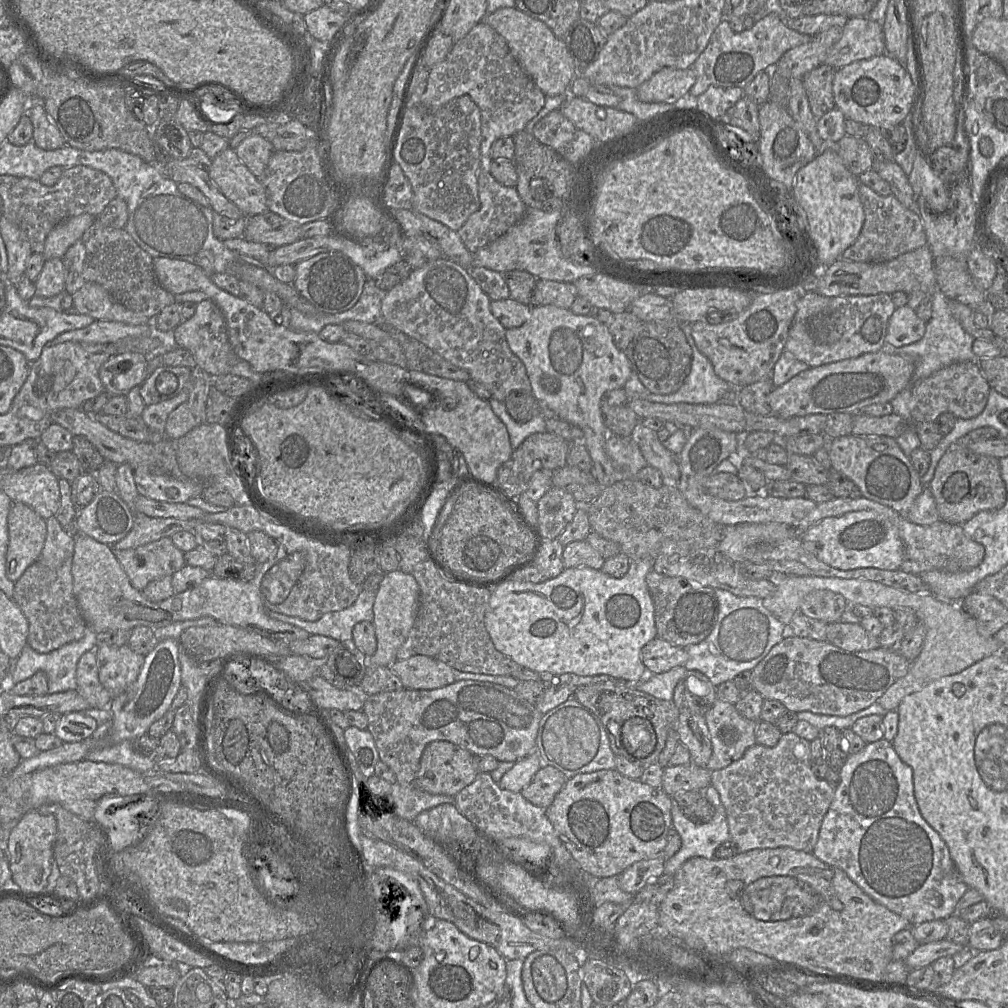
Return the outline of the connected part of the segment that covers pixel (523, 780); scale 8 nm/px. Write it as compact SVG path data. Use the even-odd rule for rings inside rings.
M535 748L526 757L516 761L514 766L503 775L498 785L504 790L521 792L541 767L541 756Z

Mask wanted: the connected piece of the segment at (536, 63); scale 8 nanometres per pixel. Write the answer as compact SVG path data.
M500 8L485 15L481 22L492 27L508 44L508 47L525 73L546 96L557 96L569 91L572 81L580 75L563 40L558 39L549 27L514 8Z

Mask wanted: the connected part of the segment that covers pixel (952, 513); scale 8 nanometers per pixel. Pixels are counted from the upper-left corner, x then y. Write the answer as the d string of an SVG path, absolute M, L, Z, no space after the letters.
M953 443L940 458L930 489L940 521L961 525L981 511L994 511L1006 502L1006 487L1001 477L999 459L968 449L965 443Z

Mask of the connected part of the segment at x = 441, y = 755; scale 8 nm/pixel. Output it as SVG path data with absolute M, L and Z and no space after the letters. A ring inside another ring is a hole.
M436 740L424 748L419 769L413 781L415 787L429 794L455 796L471 784L479 774L473 765L473 754L451 742Z

